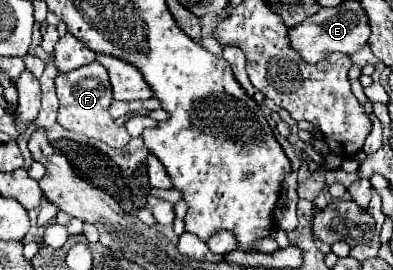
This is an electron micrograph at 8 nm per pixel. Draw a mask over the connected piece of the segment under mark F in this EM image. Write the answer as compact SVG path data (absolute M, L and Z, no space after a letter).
M98 62L86 64L78 70L70 70L66 74L56 74L56 94L60 100L60 110L58 110L58 122L68 128L74 130L78 134L86 134L92 138L98 138L102 142L106 142L108 146L120 148L130 140L130 134L126 132L126 128L116 126L114 118L108 112L108 104L112 100L112 92L110 92L110 82L108 82L108 74L106 68Z

